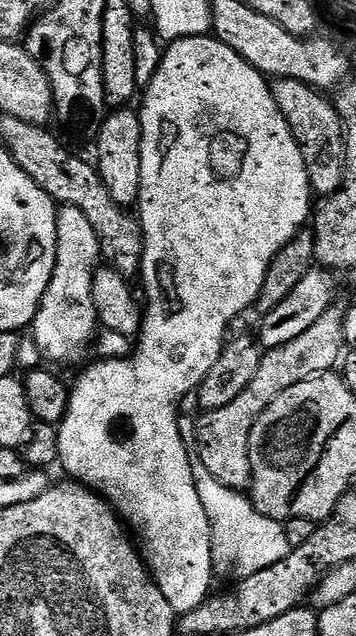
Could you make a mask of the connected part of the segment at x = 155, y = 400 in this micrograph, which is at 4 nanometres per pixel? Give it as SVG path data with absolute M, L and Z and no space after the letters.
M212 34L199 37L183 37L174 39L164 48L159 65L159 73L151 77L151 85L143 89L140 96L139 114L141 117L141 192L137 198L136 210L141 211L139 222L141 232L145 238L145 248L141 258L141 270L139 279L142 279L145 291L143 304L143 318L141 329L135 339L135 350L127 359L102 358L93 363L77 379L77 384L72 384L69 393L69 408L65 418L59 424L59 449L61 450L60 466L65 466L65 471L70 480L76 481L91 491L109 500L113 504L118 516L127 524L128 530L135 536L136 546L139 548L141 558L145 560L145 566L149 574L159 585L159 593L167 597L167 605L178 615L183 616L199 609L206 599L210 598L213 587L213 530L207 517L207 509L203 509L203 501L199 501L199 489L195 489L195 477L191 473L191 461L187 449L183 445L183 437L179 433L179 410L177 406L185 398L192 396L198 385L211 373L211 365L219 361L221 351L227 342L225 330L232 319L237 319L245 310L252 308L259 297L259 289L263 289L263 279L267 277L267 269L271 261L310 222L311 188L309 174L303 161L303 153L299 153L299 145L279 111L279 105L275 105L273 88L270 80L261 72L256 71L250 63L235 49L223 45Z

